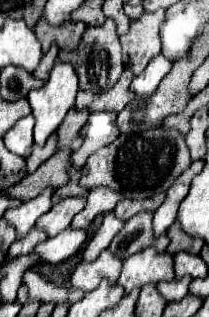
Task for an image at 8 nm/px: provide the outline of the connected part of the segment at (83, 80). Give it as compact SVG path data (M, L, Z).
M107 19L101 27L89 27L85 31L81 47L77 47L75 51L61 51L59 59L67 61L75 67L75 73L79 77L79 89L93 91L93 93L101 93L103 89L111 89L119 81L119 77L125 69L119 37L115 33L115 21Z

